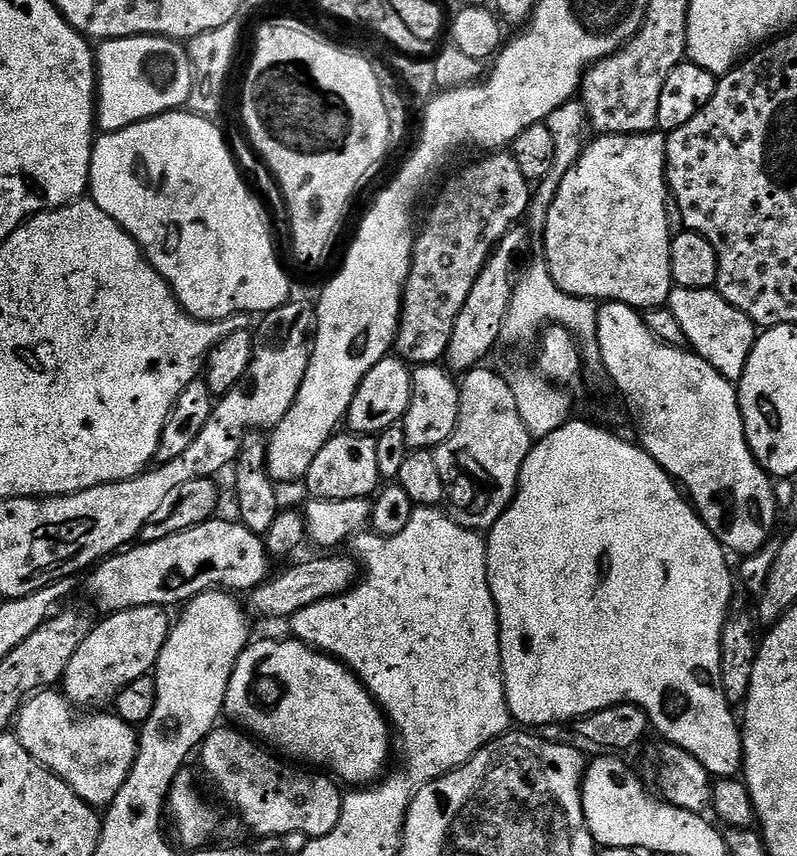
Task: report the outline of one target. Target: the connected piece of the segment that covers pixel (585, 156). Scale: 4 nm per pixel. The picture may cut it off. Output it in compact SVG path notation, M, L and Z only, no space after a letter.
M657 130L654 132L643 132L642 134L630 134L629 136L606 136L603 134L595 137L596 141L589 143L581 152L578 162L562 178L558 186L558 194L550 206L550 214L546 218L542 235L544 235L544 256L546 267L550 278L562 290L571 296L577 296L583 300L594 300L597 302L611 302L614 304L629 304L637 310L658 308L668 303L668 295L674 287L672 275L670 274L670 246L672 235L670 226L666 226L666 202L670 199L670 189L666 183L666 169L668 167L668 142L665 133Z

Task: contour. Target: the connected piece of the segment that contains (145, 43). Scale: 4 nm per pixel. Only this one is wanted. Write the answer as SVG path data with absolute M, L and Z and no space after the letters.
M127 36L121 40L105 40L95 49L96 53L96 123L101 133L117 132L131 124L137 124L143 120L149 120L155 116L160 116L164 112L174 112L183 109L187 105L192 93L192 78L194 69L192 60L188 56L188 49L179 40L171 40L168 36Z

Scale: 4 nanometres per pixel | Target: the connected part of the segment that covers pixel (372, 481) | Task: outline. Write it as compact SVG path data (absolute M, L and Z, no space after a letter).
M351 430L337 431L326 446L318 450L306 477L308 496L318 500L345 500L346 498L368 498L381 487L378 474L378 446L375 436L359 436Z

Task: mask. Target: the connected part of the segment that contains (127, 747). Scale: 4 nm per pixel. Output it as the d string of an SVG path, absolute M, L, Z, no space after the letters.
M63 691L31 693L16 716L14 734L28 753L62 778L78 798L97 810L104 810L114 802L134 766L136 754L140 751L138 732L118 714L107 716L107 711L96 710L76 716L75 711L77 709Z

